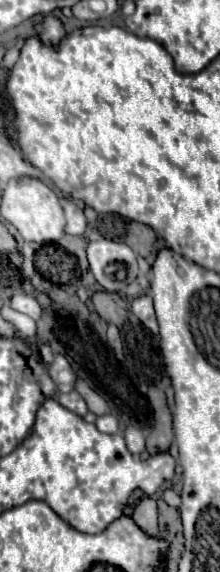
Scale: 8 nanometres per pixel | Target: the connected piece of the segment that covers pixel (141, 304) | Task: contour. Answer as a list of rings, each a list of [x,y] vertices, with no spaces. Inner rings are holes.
[[[138,296],[136,300],[132,300],[132,312],[134,312],[134,316],[136,316],[152,334],[158,334],[158,322],[156,322],[156,314],[154,314],[152,296]]]

